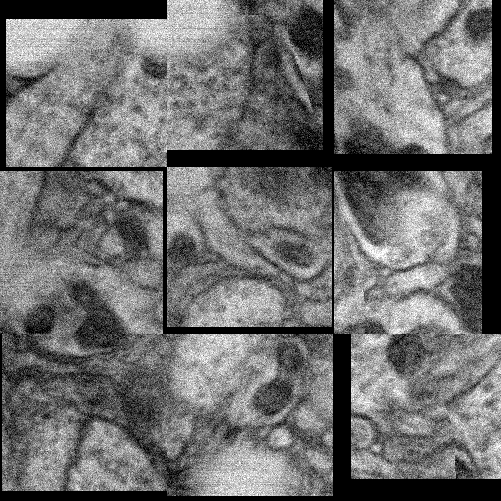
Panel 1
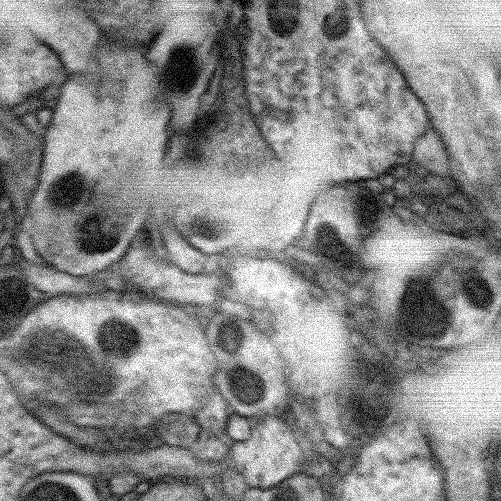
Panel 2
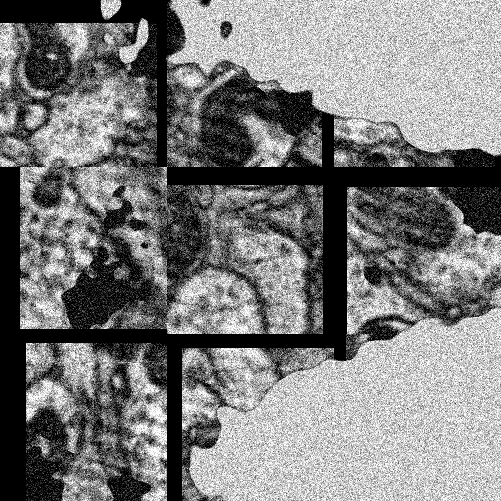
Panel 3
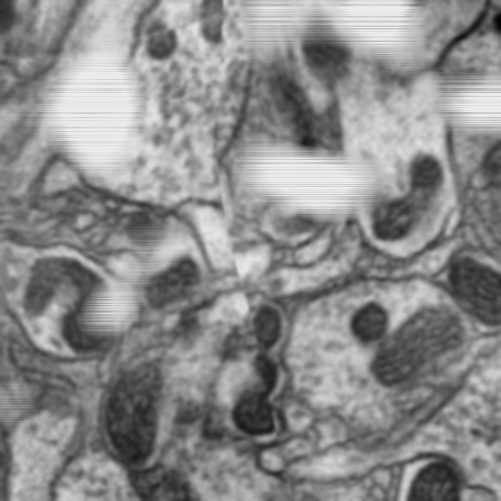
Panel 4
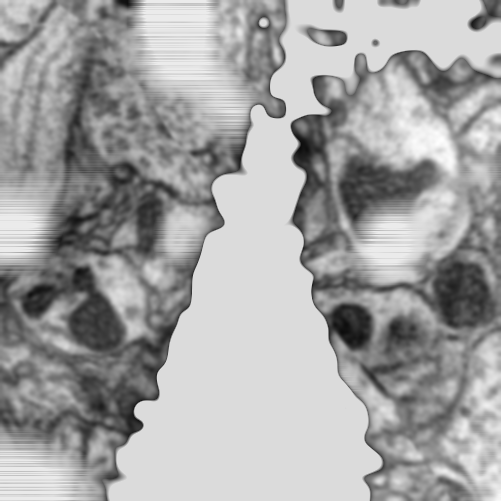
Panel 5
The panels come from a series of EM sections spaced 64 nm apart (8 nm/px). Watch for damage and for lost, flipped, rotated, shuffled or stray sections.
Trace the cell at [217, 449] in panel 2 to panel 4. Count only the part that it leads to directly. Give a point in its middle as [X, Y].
[295, 448]

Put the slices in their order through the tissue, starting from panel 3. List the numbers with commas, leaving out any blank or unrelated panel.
3, 4, 2, 1, 5

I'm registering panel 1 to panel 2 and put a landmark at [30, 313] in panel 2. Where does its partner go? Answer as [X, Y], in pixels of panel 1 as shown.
[450, 306]

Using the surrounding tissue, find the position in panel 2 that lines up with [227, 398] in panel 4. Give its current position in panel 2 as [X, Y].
[272, 372]

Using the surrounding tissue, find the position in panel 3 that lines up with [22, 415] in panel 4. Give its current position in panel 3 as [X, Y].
[292, 236]

